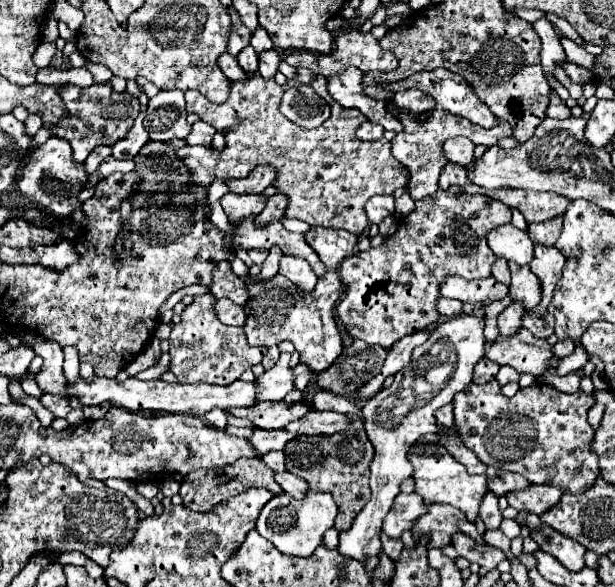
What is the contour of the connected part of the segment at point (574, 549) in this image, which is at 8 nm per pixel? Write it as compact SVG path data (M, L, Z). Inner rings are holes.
M533 513L527 515L527 523L531 527L531 537L539 543L539 547L543 551L557 557L571 571L581 571L585 567L583 557L585 557L587 549L583 545L579 545L575 539L571 539L563 533L557 533L549 525L543 525L539 521L539 517Z

